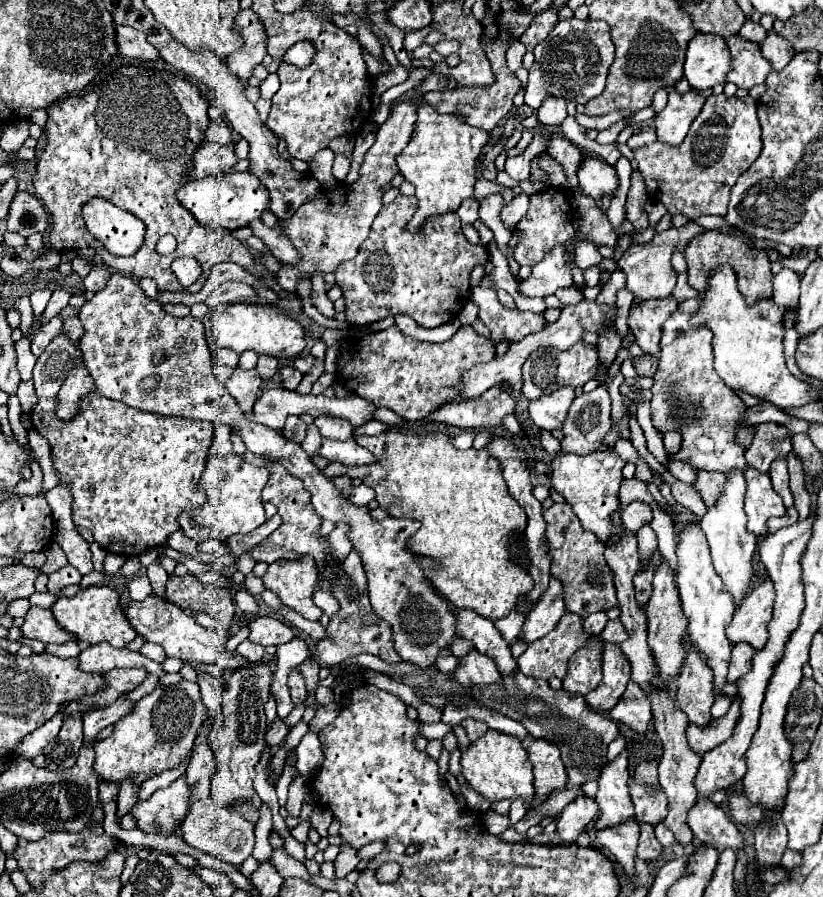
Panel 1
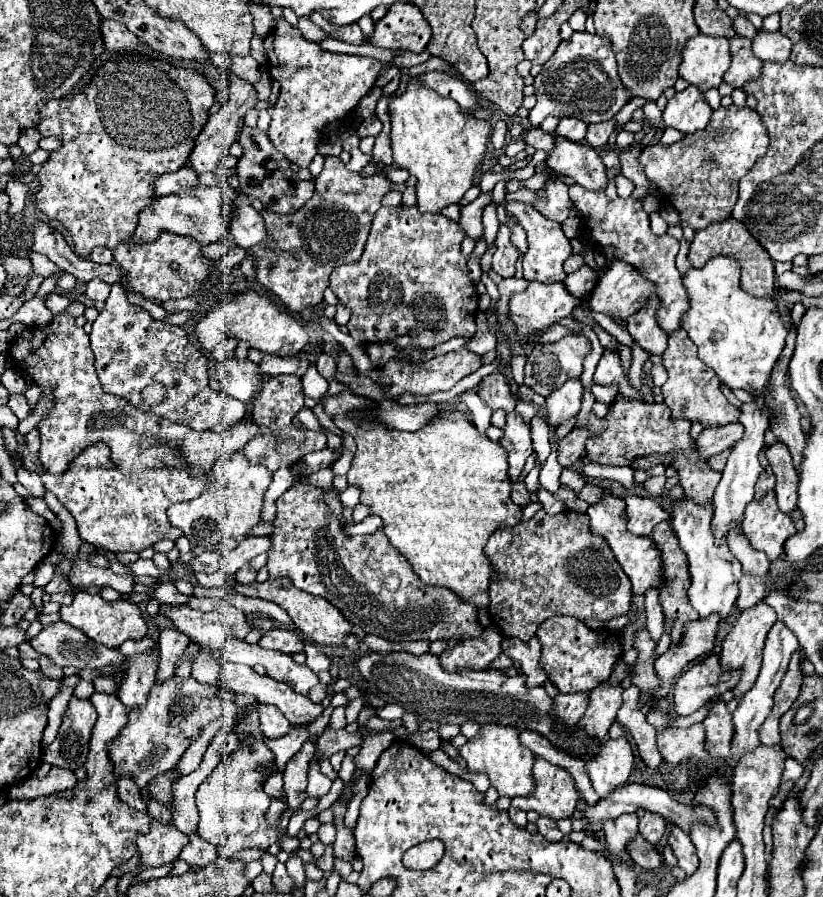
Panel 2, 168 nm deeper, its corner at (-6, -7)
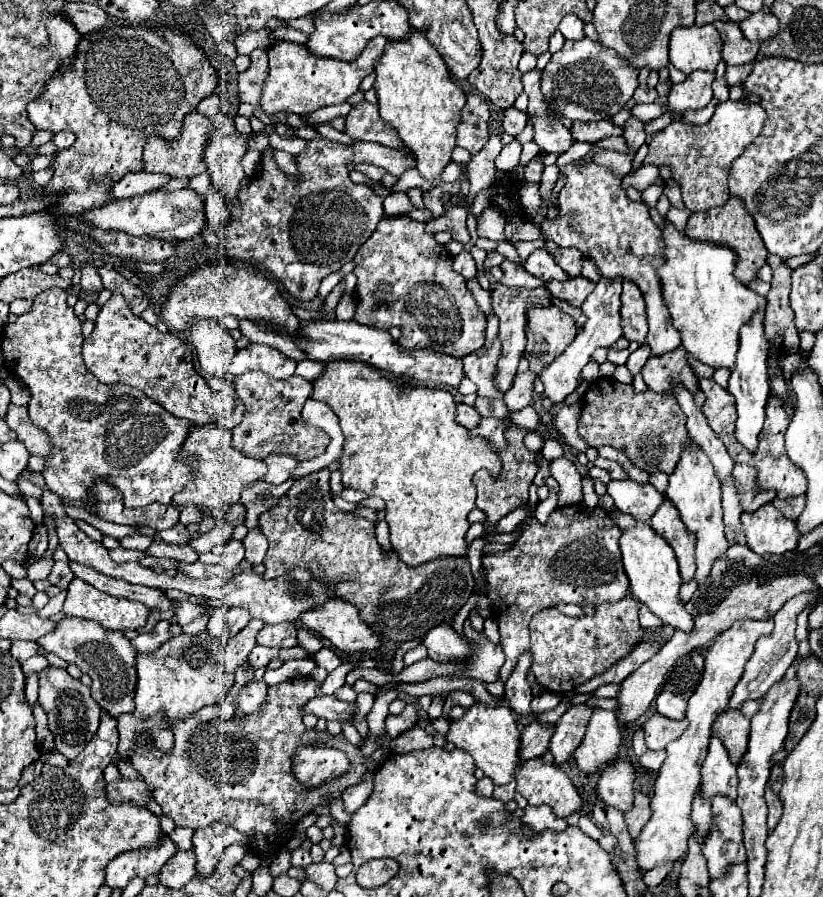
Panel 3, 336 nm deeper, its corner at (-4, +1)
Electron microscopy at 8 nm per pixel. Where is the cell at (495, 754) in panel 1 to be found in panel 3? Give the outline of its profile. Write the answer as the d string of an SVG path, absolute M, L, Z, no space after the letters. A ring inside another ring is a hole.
M476 702L474 706L468 708L468 712L462 718L450 722L446 740L454 742L460 750L468 752L474 758L476 766L488 778L492 778L496 786L512 782L522 764L522 760L520 760L520 730L518 730L518 722L508 704L488 706L484 702Z

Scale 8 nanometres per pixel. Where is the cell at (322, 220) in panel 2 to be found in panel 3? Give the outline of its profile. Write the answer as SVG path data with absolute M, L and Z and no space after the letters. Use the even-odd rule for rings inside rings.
M316 136L308 142L308 148L296 156L302 182L294 184L276 168L270 152L264 152L260 170L252 176L250 186L238 194L242 214L240 218L238 212L232 214L228 224L230 242L226 242L224 248L230 258L270 272L296 300L314 300L322 278L350 262L384 216L382 198L372 186L348 180L348 162L368 162L400 176L404 170L416 166L414 158L412 152L400 152L376 142L344 146Z

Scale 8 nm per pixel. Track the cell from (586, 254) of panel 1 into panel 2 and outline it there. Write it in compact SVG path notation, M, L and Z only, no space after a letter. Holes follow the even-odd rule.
M582 266L578 272L574 274L568 274L566 280L564 280L564 286L566 290L576 298L576 300L586 300L590 296L590 292L594 290L594 284L596 284L596 272L590 268L590 266Z

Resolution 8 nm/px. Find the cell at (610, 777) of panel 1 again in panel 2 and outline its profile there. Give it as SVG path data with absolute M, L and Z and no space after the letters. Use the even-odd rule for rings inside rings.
M608 738L596 750L596 754L586 762L590 782L600 796L608 796L618 786L626 784L630 770L632 770L634 754L628 740L622 738Z

